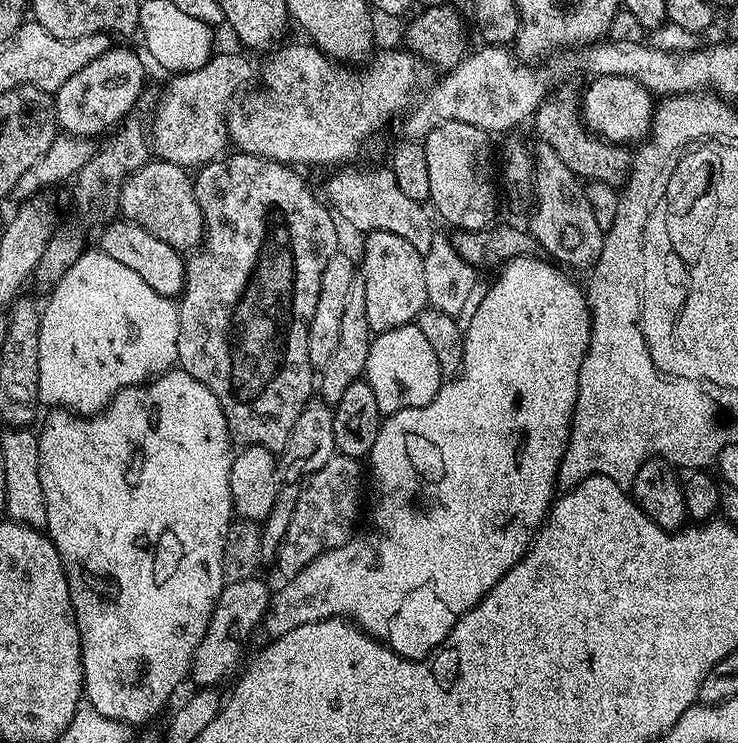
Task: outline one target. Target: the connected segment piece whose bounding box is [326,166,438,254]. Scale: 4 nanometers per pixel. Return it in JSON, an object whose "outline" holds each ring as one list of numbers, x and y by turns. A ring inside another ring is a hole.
{"outline":[[344,166,333,171,336,173,328,180,326,200,331,211,341,221,344,219,350,227,357,228,360,234,390,230,390,234,399,234,400,237,406,238,406,242,410,242,410,246,414,246,414,250,418,250,421,254,430,250,430,244,438,233,437,229,432,228,432,220,424,209,425,205,421,201,410,198,410,194,405,194,398,187,391,167,352,167,356,166]]}

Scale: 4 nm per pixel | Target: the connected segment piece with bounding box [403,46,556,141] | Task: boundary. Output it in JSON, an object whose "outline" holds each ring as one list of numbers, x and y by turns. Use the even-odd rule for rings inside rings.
{"outline":[[480,46,477,52,469,51,458,66,437,75,440,77,409,110,404,120,403,135,419,141,446,122,469,123,489,134,511,133,511,128,518,127,523,120,531,121,549,95,548,87,552,84,552,73,556,68,552,64,536,67,540,66,517,58,504,46]]}

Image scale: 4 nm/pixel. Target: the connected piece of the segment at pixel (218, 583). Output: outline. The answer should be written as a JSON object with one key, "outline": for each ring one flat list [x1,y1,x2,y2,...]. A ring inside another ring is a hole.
{"outline":[[177,366,163,376,155,377,143,384,123,388,107,408,94,416,73,414,67,410,52,410,44,420,44,429,39,429,40,445,38,474,42,478,42,494,46,494,46,535,54,542,62,558,64,573,80,631,80,653,84,671,84,696,98,714,114,718,129,726,144,724,152,720,168,704,183,680,189,679,194,652,210,626,214,606,225,586,224,547,228,527,234,519,232,495,230,494,230,470,234,455,234,441,228,432,228,423,222,414,222,406,198,378,186,374]]}

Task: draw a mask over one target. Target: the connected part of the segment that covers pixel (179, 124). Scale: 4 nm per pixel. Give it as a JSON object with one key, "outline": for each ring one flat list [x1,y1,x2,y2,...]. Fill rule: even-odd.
{"outline":[[236,52,213,55,211,60,193,72,182,72,171,77,172,85,164,92,156,117,150,120,150,143,157,157,179,168,199,169,225,155,230,144,226,113,232,95,254,76,252,64]]}

